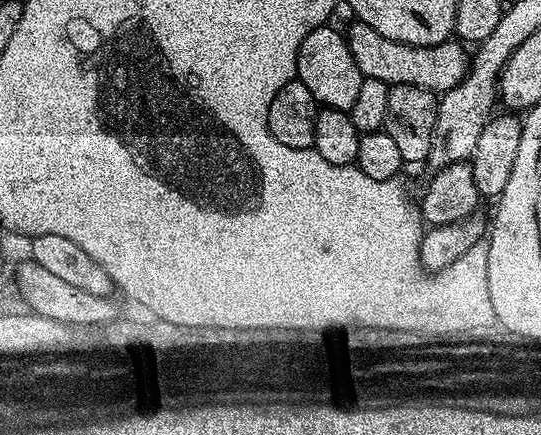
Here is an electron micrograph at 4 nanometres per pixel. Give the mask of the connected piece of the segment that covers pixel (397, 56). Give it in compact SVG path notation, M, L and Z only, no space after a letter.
M361 22L351 23L347 28L350 29L345 29L344 35L352 50L352 58L356 58L356 66L365 78L376 78L391 86L420 86L429 92L441 94L452 90L452 86L466 77L468 52L457 39L451 38L436 46L408 46L404 42L384 38L384 34L376 34L372 26Z

